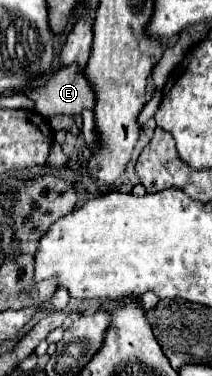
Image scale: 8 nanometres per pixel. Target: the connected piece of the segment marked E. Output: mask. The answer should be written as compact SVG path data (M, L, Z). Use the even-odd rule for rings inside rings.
M77 64L61 68L47 84L33 88L27 96L35 102L35 110L43 116L55 114L71 114L77 116L83 110L93 110L95 106L95 90Z

